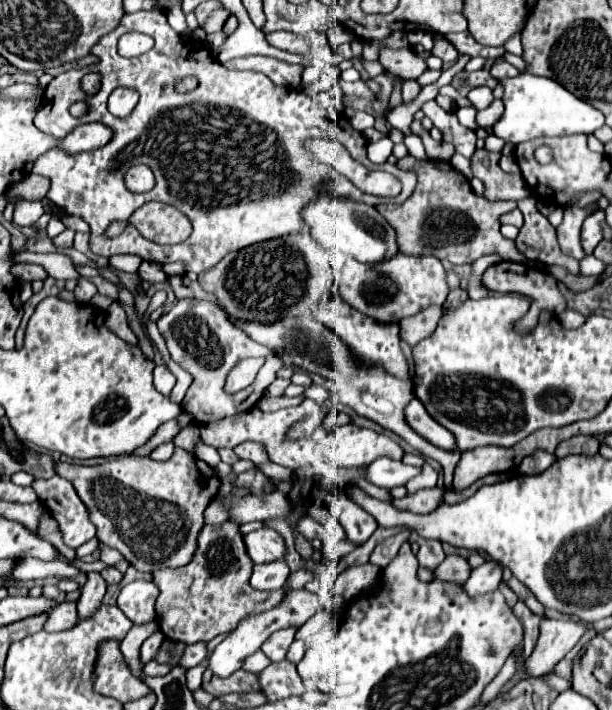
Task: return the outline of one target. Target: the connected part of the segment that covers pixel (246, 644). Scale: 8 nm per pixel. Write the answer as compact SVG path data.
M305 588L301 590L291 590L283 602L267 612L259 612L259 614L249 614L245 616L239 626L215 648L215 654L211 656L211 664L209 664L209 670L213 670L213 674L217 676L231 676L233 672L241 670L243 662L247 656L255 654L261 650L261 644L277 630L283 630L283 628L301 628L315 612L321 610L321 604L319 604L319 598L311 592L307 592Z

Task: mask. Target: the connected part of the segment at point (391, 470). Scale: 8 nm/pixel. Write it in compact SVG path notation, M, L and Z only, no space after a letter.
M381 456L367 466L367 480L379 488L391 490L393 486L403 486L407 480L411 480L419 472L421 468L407 466L401 460L391 460L387 456Z

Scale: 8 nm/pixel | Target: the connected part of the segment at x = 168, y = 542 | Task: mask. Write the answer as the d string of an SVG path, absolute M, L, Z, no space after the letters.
M177 448L173 458L167 462L157 462L149 456L127 454L113 460L107 460L99 466L77 466L67 462L55 462L55 472L69 480L77 490L77 496L85 504L91 522L97 528L99 542L119 550L123 558L135 566L139 572L155 572L159 568L179 568L179 564L187 564L195 552L195 536L203 528L203 512L209 502L217 496L219 478L205 462L195 458L193 454Z

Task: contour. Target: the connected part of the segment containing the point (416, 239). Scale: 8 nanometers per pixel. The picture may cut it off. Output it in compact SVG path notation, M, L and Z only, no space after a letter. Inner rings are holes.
M411 154L397 160L397 166L415 170L419 176L415 192L403 204L379 204L379 214L397 232L399 252L409 256L435 256L451 264L471 264L481 256L499 254L503 260L525 262L527 258L517 252L515 242L503 238L499 232L499 216L517 208L513 200L491 202L477 196L469 180L457 172L447 160L417 160Z

